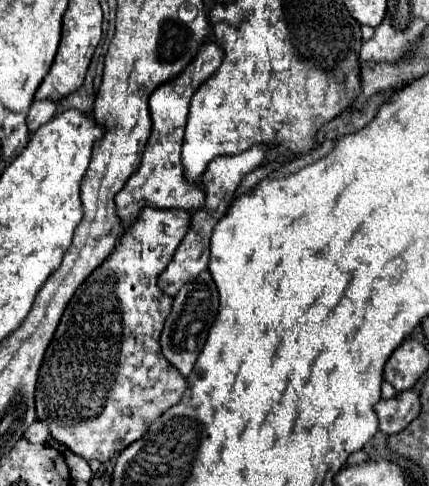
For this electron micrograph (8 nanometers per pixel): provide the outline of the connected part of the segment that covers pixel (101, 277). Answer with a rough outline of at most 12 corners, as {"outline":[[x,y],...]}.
{"outline":[[144,207],[70,299],[36,417],[108,461],[176,405],[158,277],[186,209]]}

